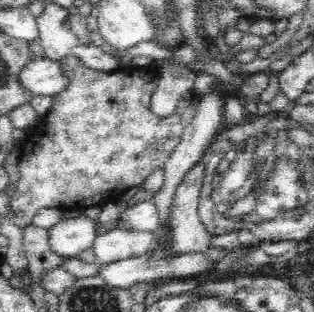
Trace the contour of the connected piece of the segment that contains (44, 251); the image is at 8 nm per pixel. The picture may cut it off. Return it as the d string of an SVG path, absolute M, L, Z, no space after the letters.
M32 223L22 228L22 233L30 278L41 279L48 271L61 268L65 259L50 249L48 230L36 227Z

